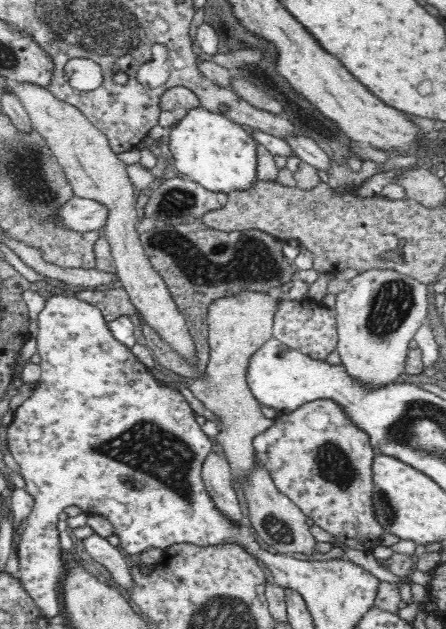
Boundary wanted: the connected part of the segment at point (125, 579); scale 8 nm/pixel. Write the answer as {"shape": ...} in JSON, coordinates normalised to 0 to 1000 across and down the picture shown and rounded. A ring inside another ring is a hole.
{"shape":[[[217,847],[186,859],[188,873],[213,892],[247,908],[256,922],[285,941],[303,936],[303,922],[294,914],[291,898],[276,887],[269,870],[256,870]]]}

